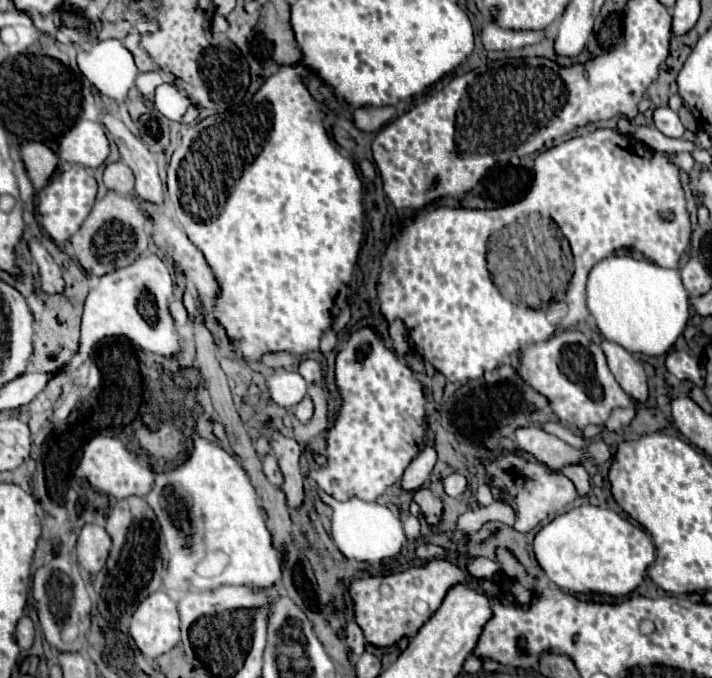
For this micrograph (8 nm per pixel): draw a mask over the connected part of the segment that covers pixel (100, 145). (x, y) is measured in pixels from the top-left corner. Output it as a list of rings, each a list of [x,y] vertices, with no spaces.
[[[79,120],[59,144],[59,158],[71,164],[97,168],[109,156],[109,140],[99,122]]]

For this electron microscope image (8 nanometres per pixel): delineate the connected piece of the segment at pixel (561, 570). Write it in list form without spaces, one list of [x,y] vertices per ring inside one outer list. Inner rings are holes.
[[[583,504],[557,516],[533,538],[533,552],[545,576],[569,592],[625,596],[633,592],[655,560],[649,534],[609,508]]]

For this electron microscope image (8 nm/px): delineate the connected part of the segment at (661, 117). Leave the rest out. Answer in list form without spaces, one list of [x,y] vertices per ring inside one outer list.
[[[663,106],[663,108],[655,108],[653,112],[653,122],[657,126],[659,132],[663,132],[669,138],[681,138],[685,132],[685,126],[681,124],[677,112],[673,112],[671,108]]]

